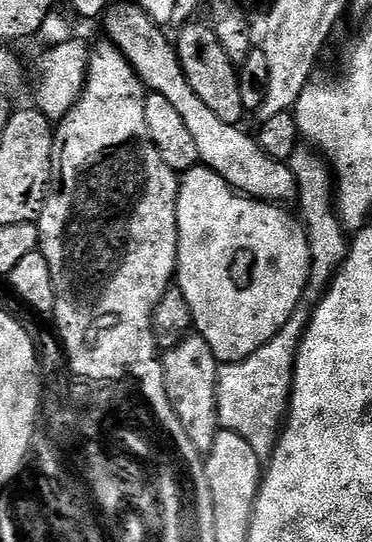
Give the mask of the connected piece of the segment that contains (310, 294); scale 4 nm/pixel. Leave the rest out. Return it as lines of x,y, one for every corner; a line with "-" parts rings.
299,144
290,157
288,166
295,182
295,202
299,204
299,218
307,232
310,244
310,274
305,292
285,328
269,340
253,356
243,362
220,365
219,368
219,424
224,430
237,432
257,452
261,460
270,459
287,413
287,403
291,396
291,378
295,374
295,357
299,351
299,341
303,339
311,312
318,306
347,258
350,243
339,222
333,197
333,180
322,157
308,145

